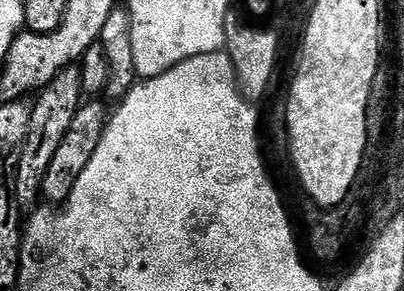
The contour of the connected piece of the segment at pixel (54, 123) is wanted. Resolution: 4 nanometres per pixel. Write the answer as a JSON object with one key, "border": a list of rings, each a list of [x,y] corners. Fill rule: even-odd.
{"border":[[[76,64],[60,70],[58,76],[54,76],[54,80],[50,80],[50,84],[46,84],[35,95],[31,103],[30,128],[26,132],[16,169],[17,206],[32,208],[37,205],[36,198],[41,197],[42,180],[46,180],[46,168],[50,168],[50,159],[62,145],[66,132],[70,132],[70,124],[74,124],[74,116],[79,112],[84,97],[84,76],[81,67]]]}

